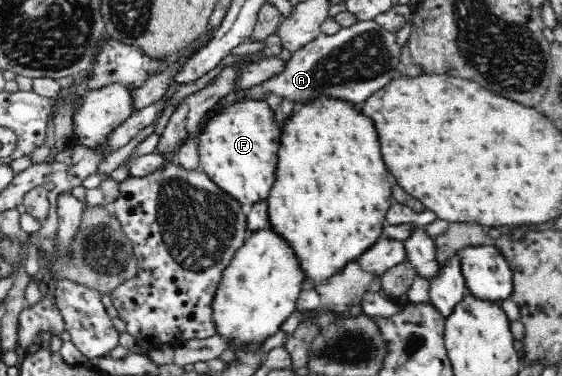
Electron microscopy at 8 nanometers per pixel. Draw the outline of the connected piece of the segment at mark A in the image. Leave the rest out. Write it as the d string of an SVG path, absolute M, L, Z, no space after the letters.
M357 21L351 27L341 28L334 34L321 34L315 41L307 43L303 49L292 53L291 58L284 63L284 68L259 85L250 86L249 89L240 91L237 103L245 101L267 101L271 95L283 101L291 101L296 107L307 105L309 101L317 100L319 97L329 97L331 100L342 101L352 105L353 109L359 111L363 102L373 95L378 89L387 85L395 78L397 68L401 61L401 44L397 42L397 36L391 31L383 29L375 21Z

